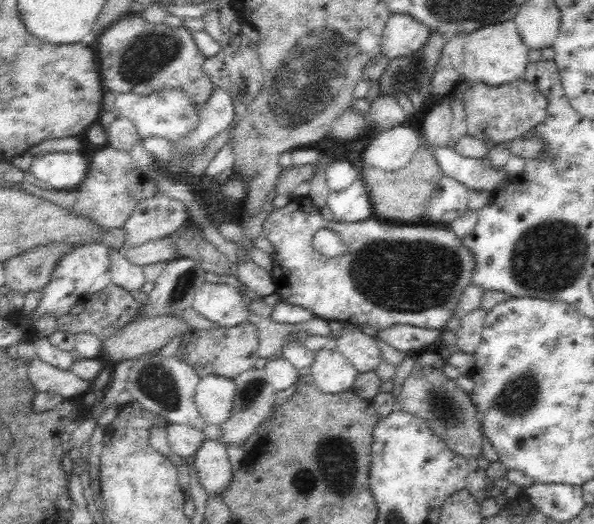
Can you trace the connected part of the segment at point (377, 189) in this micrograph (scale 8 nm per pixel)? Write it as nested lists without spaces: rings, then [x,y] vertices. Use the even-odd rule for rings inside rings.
[[[419,146],[403,168],[387,172],[364,164],[360,171],[360,178],[366,185],[372,208],[374,208],[374,217],[380,221],[396,223],[397,225],[403,225],[399,222],[405,222],[405,225],[422,222],[431,196],[438,187],[442,176],[443,172],[433,153],[425,146]]]

